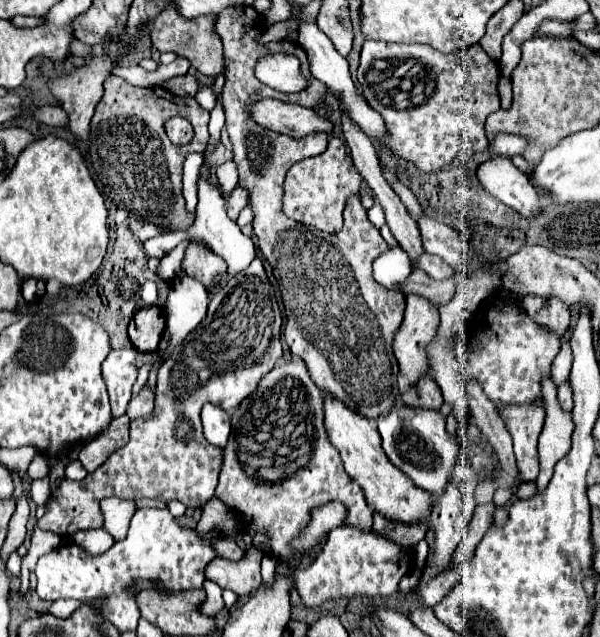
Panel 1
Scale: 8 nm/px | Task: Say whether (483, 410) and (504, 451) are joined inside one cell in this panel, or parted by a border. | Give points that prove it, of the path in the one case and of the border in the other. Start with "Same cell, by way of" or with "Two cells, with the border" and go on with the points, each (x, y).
Same cell, by way of (489, 431)

